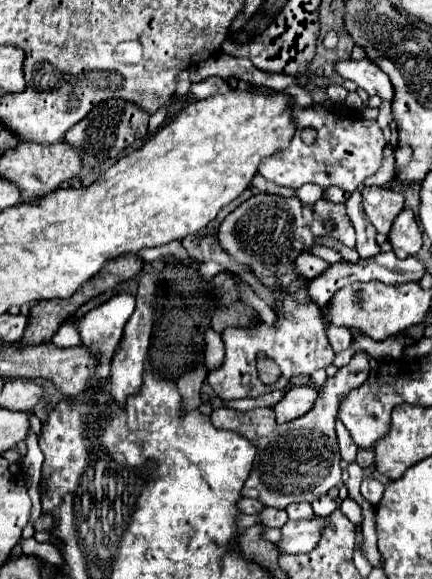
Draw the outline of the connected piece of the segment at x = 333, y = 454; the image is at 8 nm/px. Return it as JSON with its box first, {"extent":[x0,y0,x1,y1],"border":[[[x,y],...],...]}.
{"extent":[212,352,370,508],"border":[[[368,352],[354,354],[352,360],[342,366],[332,378],[328,378],[324,390],[320,392],[316,406],[302,418],[296,418],[286,424],[276,424],[272,408],[256,408],[248,412],[238,412],[232,408],[216,408],[212,412],[212,424],[224,430],[236,430],[248,438],[256,448],[258,456],[254,468],[244,484],[244,496],[256,498],[264,506],[286,508],[292,502],[312,502],[314,498],[326,494],[330,488],[340,484],[340,450],[336,440],[336,416],[340,398],[352,388],[364,384],[370,376],[370,356]]]}

